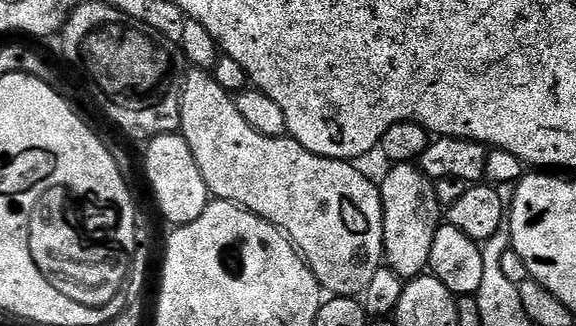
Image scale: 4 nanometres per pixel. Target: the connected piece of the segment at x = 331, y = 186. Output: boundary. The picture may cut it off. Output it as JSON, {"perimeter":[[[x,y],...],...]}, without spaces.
{"perimeter":[[[191,67],[186,70],[179,120],[179,129],[189,143],[189,151],[193,151],[197,167],[201,167],[201,179],[205,179],[208,194],[220,201],[232,201],[283,230],[328,294],[354,298],[363,295],[385,261],[379,185],[355,169],[359,167],[352,162],[313,155],[290,135],[266,137],[253,131],[253,127],[241,119],[235,97],[227,94],[211,76],[205,69]]]}

